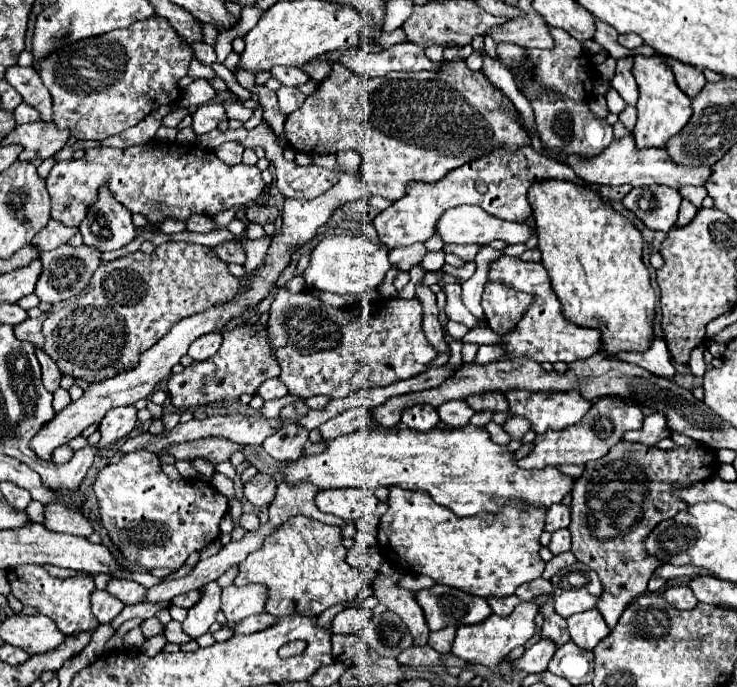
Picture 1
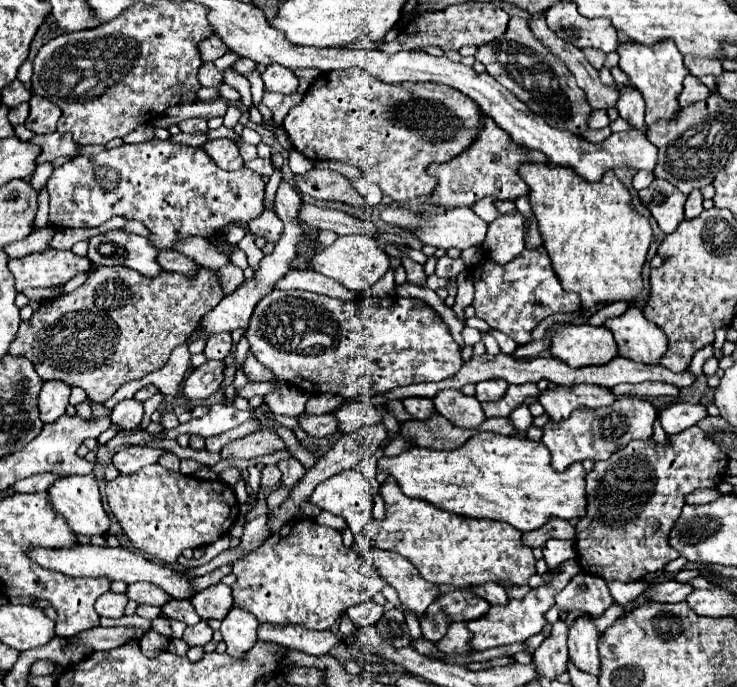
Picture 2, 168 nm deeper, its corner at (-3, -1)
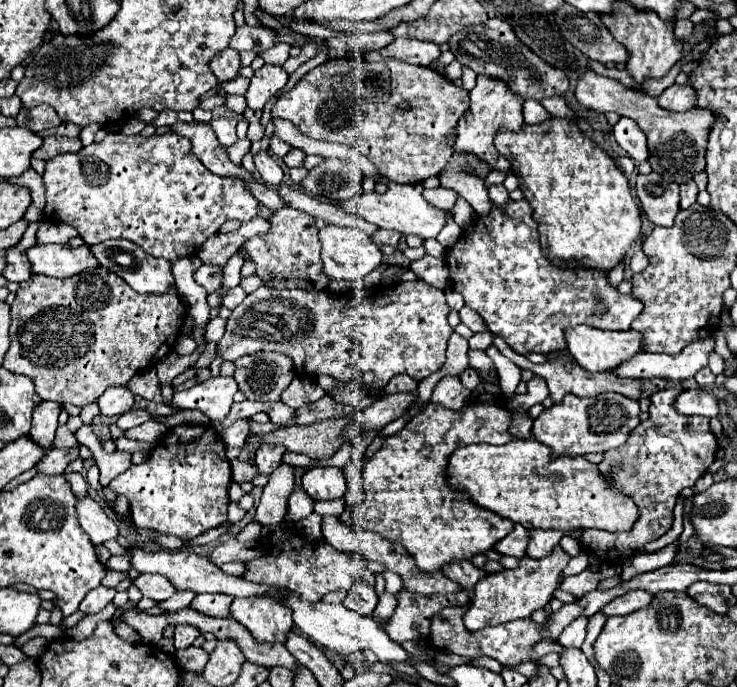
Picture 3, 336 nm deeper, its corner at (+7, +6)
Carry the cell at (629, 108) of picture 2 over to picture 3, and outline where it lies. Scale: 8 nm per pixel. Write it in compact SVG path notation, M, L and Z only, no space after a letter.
M620 117L618 125L614 125L614 139L616 143L638 163L648 159L648 147L646 147L646 135L644 131L630 121L628 117Z

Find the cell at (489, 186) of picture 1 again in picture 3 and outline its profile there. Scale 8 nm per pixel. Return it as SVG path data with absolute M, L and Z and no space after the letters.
M478 75L476 87L470 91L470 109L462 115L462 121L458 121L456 129L456 143L454 151L468 151L478 155L482 161L486 161L492 169L498 171L510 171L510 161L502 157L496 147L494 147L494 135L498 129L508 127L508 129L522 129L524 119L522 119L522 97L518 97L504 81L494 79L494 77L482 77Z

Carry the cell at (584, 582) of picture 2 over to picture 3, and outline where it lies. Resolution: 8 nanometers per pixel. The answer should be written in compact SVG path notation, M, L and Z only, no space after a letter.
M584 569L582 573L578 575L572 575L572 577L566 577L560 585L560 589L572 593L574 597L582 597L590 591L594 591L598 587L598 583L602 581L600 577L600 571L592 571L592 569Z

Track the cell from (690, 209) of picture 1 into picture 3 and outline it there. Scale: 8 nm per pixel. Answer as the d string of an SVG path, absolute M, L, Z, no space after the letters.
M688 181L688 183L680 185L680 207L688 209L690 205L694 205L696 195L698 195L698 187L694 185L694 181Z

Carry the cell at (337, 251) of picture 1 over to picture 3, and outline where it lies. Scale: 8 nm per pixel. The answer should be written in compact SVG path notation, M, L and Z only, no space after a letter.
M326 225L318 231L320 243L322 243L322 263L324 263L324 273L330 279L342 279L342 281L360 281L368 273L372 273L380 261L382 261L382 251L380 247L360 229L352 227L338 227L338 225Z

